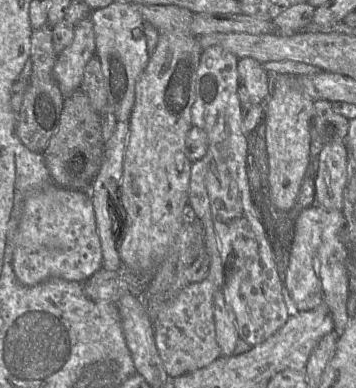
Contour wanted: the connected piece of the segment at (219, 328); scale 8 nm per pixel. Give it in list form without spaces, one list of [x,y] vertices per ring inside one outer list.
[[[222,289],[214,295],[213,314],[216,340],[222,357],[231,356],[239,335],[234,314],[225,302]]]

